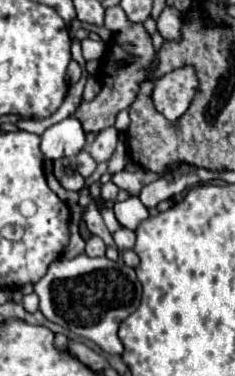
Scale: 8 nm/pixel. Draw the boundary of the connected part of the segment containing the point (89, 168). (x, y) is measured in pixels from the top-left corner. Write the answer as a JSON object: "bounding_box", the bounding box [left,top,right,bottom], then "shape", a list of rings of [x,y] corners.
{"bounding_box":[77,150,97,178],"shape":[[[81,150],[79,154],[77,154],[77,168],[79,168],[79,172],[87,178],[87,176],[91,176],[93,174],[93,170],[95,170],[95,166],[97,166],[97,162],[93,160],[93,156],[89,154],[89,152],[85,152],[85,150]]]}

